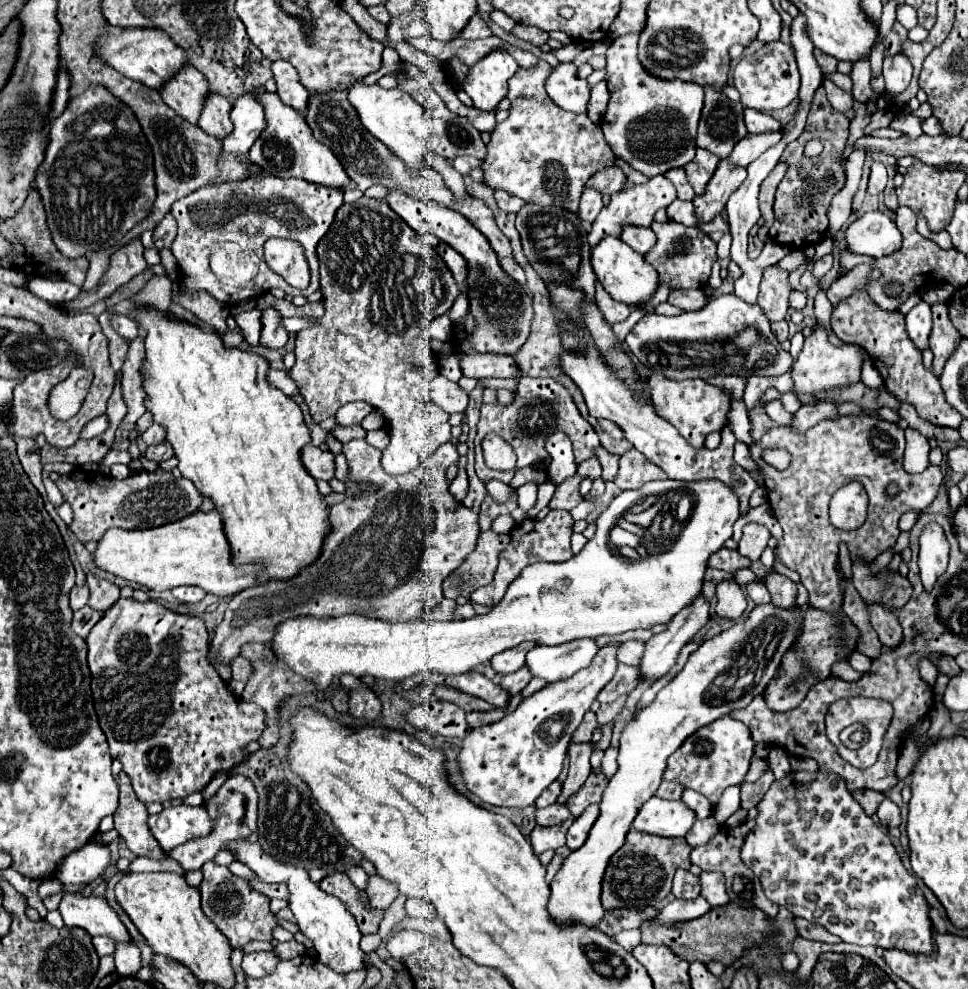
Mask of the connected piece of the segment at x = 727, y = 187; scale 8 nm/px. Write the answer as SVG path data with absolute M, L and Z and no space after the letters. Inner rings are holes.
M720 160L718 170L708 182L706 194L694 198L694 212L698 222L710 222L720 214L730 198L730 194L746 180L746 168L732 164L730 160Z

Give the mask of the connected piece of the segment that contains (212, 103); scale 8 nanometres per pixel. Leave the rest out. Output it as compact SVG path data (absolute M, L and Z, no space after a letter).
M208 96L208 104L204 104L204 112L200 116L200 128L214 136L216 140L226 138L232 132L232 122L230 122L230 110L232 106L228 104L228 100L224 100L222 96Z

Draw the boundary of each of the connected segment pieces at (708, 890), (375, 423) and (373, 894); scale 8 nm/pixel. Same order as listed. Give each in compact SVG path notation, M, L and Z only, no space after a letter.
M702 872L700 874L702 882L702 896L716 908L728 904L728 894L724 888L724 874L722 872Z
M372 412L372 414L368 414L364 420L362 420L362 428L364 430L380 430L384 426L384 416L380 416L380 412Z
M379 874L369 877L368 888L365 891L368 904L378 910L386 910L398 896L396 884L388 884Z

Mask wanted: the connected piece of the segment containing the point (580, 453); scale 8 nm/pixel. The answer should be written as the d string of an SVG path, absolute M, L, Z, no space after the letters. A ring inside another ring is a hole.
M518 378L518 390L516 390L516 398L510 406L502 406L502 404L484 404L482 412L480 412L480 422L478 422L478 434L476 434L476 474L482 482L498 478L502 482L510 482L516 470L508 470L508 472L498 472L498 470L490 470L484 464L484 456L482 456L482 438L488 432L496 432L500 434L516 452L518 456L518 468L524 468L528 464L534 464L534 460L548 456L544 452L544 440L550 432L554 430L566 430L568 438L574 444L574 458L580 464L582 460L590 458L594 454L594 448L600 446L600 438L594 432L594 428L580 416L572 396L568 394L568 390L558 384L552 378Z

